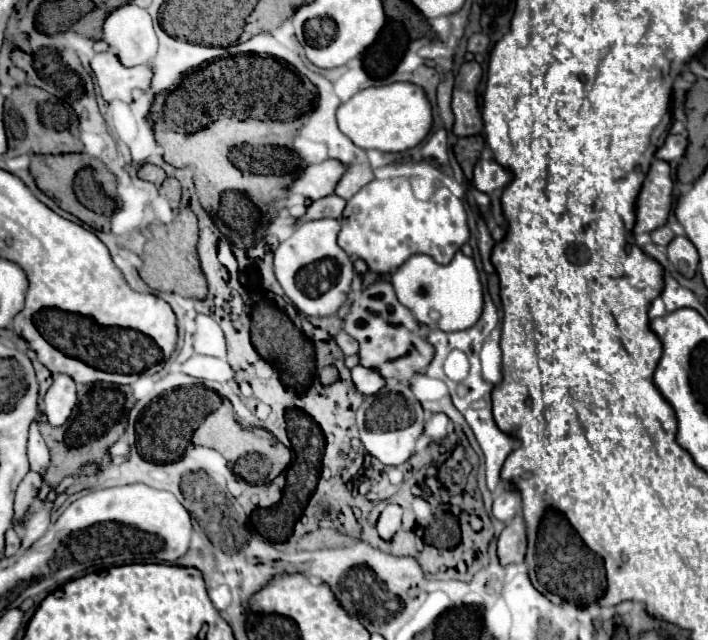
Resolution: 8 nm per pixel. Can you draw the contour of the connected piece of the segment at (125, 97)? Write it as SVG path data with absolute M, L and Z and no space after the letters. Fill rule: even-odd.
M101 52L91 60L91 68L95 72L97 84L101 88L103 98L131 102L133 90L149 90L153 80L153 70L149 64L141 66L121 66L121 60L113 52Z

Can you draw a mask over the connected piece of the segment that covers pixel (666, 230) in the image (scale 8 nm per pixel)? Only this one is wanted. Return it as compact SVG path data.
M661 226L661 228L657 228L657 230L651 232L651 238L653 238L655 244L659 244L659 246L667 246L667 244L675 238L675 234L673 234L673 230L671 230L669 226Z

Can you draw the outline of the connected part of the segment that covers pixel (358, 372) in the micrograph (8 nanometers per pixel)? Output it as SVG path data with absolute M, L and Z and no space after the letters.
M355 366L351 370L351 380L353 380L355 388L365 396L377 394L385 386L385 380L381 378L381 374L377 374L375 370L369 370L365 366Z

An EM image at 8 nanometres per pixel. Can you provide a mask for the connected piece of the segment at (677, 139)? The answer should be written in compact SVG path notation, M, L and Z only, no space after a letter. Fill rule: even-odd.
M671 134L665 144L659 148L657 152L657 158L661 160L667 160L667 162L673 162L673 160L681 160L685 156L685 150L689 146L689 140L687 136L683 134Z

